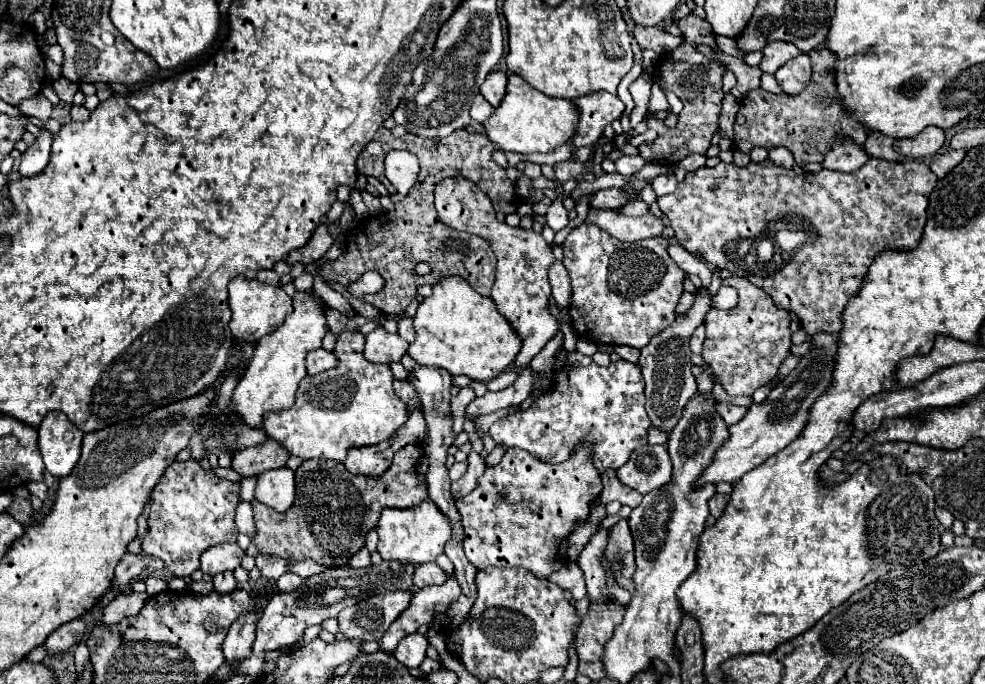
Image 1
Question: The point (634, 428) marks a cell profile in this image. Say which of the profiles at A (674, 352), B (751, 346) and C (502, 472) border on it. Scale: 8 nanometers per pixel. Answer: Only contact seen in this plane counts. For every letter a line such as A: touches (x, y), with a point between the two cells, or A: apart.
A: touches (644, 393)
B: apart
C: touches (546, 461)

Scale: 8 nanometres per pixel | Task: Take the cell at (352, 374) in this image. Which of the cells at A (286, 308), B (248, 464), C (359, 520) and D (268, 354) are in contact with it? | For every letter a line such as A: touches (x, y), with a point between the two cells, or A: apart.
A: apart
B: touches (280, 443)
C: touches (325, 458)
D: touches (283, 409)

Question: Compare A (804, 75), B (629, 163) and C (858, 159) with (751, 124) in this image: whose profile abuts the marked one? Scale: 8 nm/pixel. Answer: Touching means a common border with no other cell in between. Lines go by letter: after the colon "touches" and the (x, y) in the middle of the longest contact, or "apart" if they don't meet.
A: touches (810, 78)
B: apart
C: touches (834, 140)

